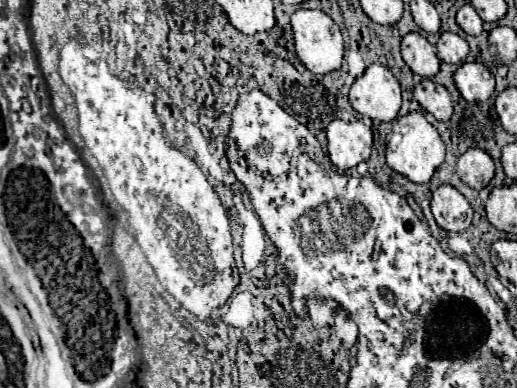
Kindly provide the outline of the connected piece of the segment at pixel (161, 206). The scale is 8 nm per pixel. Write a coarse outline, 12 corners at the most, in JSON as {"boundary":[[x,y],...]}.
{"boundary":[[60,47],[84,143],[160,285],[208,321],[226,209],[154,95]]}

